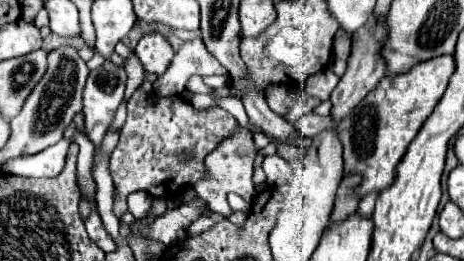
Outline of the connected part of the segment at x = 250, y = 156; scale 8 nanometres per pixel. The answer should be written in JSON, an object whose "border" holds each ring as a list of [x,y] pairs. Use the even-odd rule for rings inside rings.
{"border":[[[238,123],[236,129],[232,131],[232,135],[222,139],[216,145],[216,149],[206,155],[206,159],[204,159],[204,177],[200,181],[196,181],[194,189],[208,203],[208,209],[228,217],[232,213],[232,209],[230,209],[230,205],[226,201],[226,195],[230,191],[234,191],[234,193],[238,193],[244,199],[254,199],[256,197],[256,189],[252,185],[252,165],[254,165],[254,159],[258,155],[274,155],[274,153],[276,153],[276,147],[272,143],[268,147],[264,147],[264,149],[258,149],[254,145],[252,131]]]}

